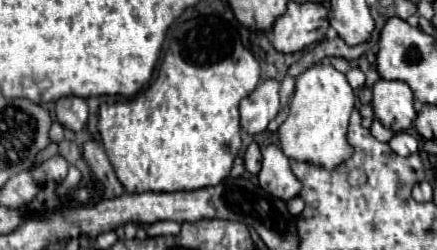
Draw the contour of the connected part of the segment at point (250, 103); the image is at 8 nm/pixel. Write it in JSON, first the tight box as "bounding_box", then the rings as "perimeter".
{"bounding_box":[240,79,280,135],"perimeter":[[[276,79],[262,81],[240,103],[240,123],[250,135],[266,131],[268,123],[280,111],[280,83]]]}

